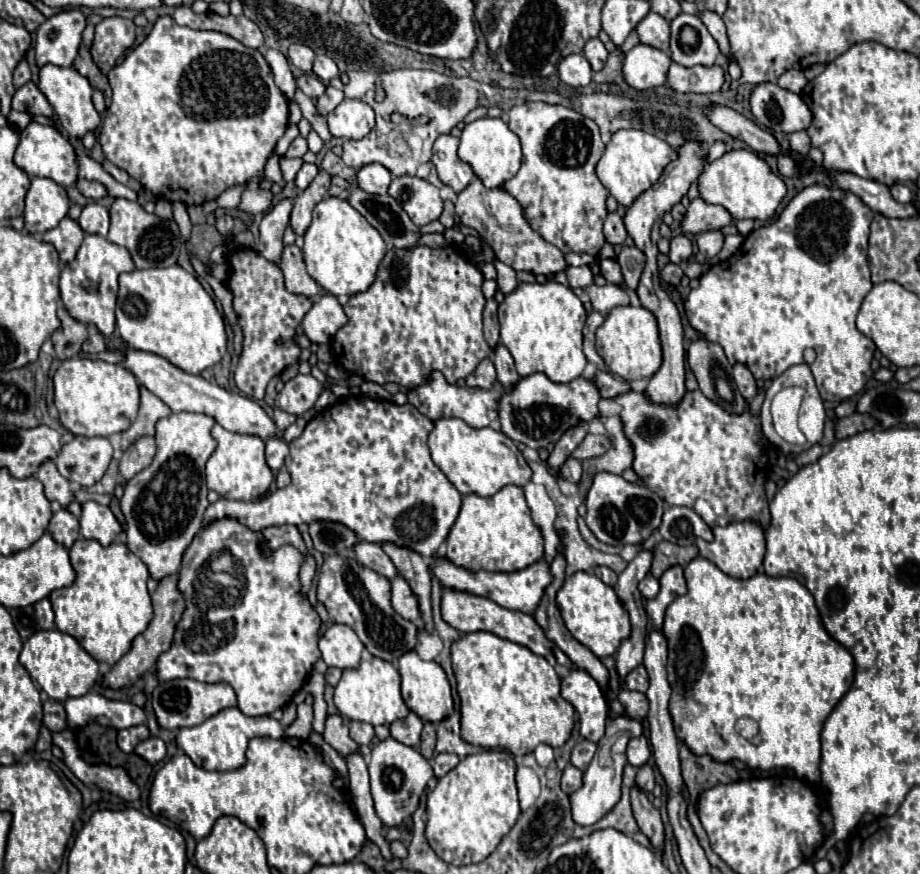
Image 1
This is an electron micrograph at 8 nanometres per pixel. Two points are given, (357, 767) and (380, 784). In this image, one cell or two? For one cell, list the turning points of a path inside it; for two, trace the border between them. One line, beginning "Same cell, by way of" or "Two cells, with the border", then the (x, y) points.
Two cells, with the border (367, 759), (368, 772), (370, 775), (370, 792), (374, 801), (375, 811), (377, 812), (377, 815), (379, 816), (381, 823), (383, 823), (383, 826)

